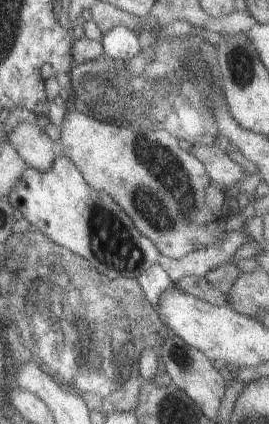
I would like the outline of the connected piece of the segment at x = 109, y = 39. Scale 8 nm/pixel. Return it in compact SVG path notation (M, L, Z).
M112 27L106 31L100 39L100 45L104 49L104 55L114 61L128 61L134 55L138 55L138 41L136 33L126 27Z

